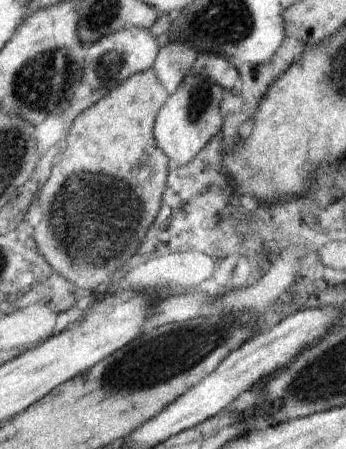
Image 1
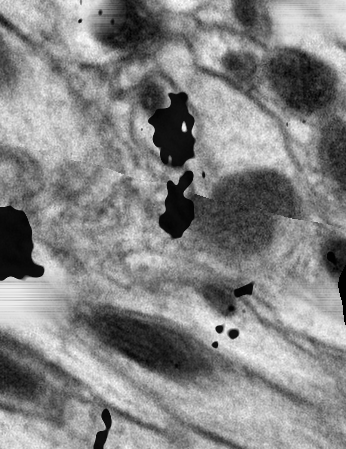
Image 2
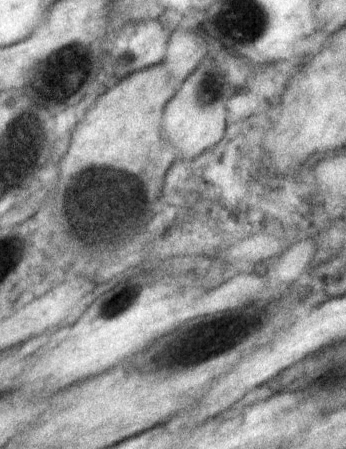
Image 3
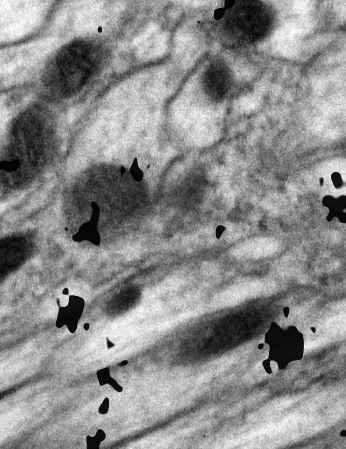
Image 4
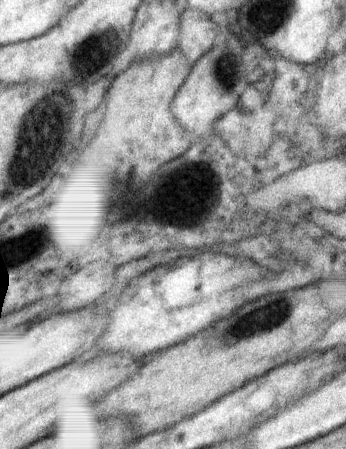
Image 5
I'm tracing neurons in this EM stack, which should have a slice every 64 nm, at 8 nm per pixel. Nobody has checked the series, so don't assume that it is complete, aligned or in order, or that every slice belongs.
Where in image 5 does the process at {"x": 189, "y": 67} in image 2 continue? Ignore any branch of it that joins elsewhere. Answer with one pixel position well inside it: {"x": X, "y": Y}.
{"x": 199, "y": 32}

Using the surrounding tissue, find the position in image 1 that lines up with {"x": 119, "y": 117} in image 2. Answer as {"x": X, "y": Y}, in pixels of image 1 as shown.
{"x": 237, "y": 114}

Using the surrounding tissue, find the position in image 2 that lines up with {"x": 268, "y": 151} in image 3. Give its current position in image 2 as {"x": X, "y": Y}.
{"x": 88, "y": 154}

